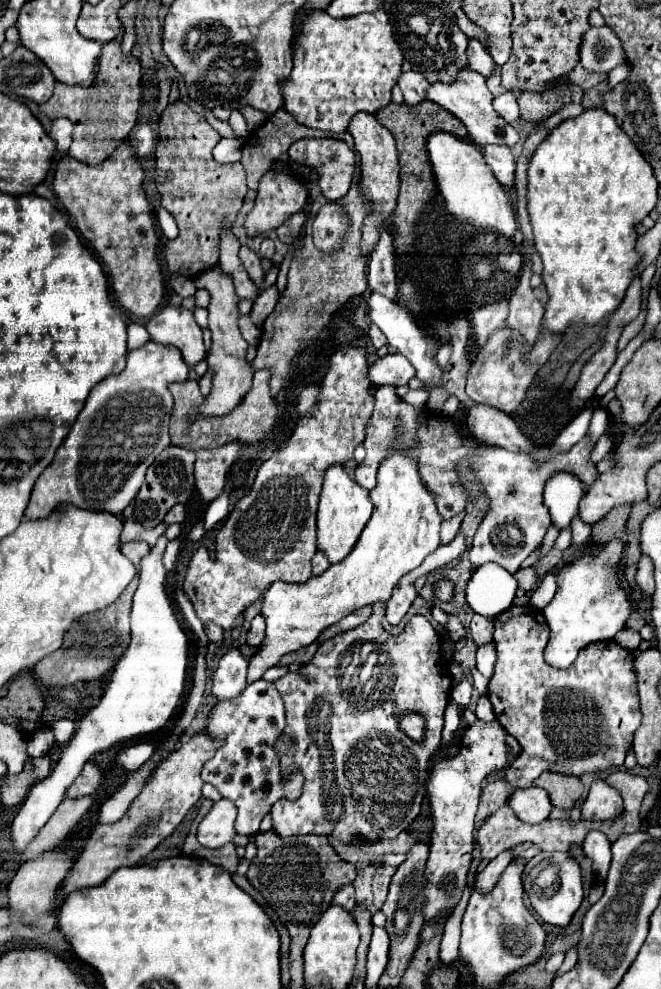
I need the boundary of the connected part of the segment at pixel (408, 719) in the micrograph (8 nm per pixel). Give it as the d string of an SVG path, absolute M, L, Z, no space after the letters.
M406 714L400 718L400 726L412 740L422 740L422 718L414 714Z

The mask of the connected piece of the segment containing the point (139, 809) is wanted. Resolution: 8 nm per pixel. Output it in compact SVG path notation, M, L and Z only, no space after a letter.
M208 728L196 732L188 742L180 744L180 748L170 754L150 776L142 792L132 800L128 812L114 824L98 824L88 838L82 854L78 856L74 868L62 882L64 894L68 896L74 890L86 886L98 886L104 882L114 870L122 866L136 866L144 856L148 856L166 836L170 836L188 810L200 800L202 796L202 766L216 754L220 742L210 738Z

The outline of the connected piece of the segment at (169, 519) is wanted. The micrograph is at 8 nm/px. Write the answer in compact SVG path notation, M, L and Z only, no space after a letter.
M174 506L172 510L170 510L170 514L164 518L164 524L182 524L184 522L184 518L186 518L186 512L184 512L184 506Z

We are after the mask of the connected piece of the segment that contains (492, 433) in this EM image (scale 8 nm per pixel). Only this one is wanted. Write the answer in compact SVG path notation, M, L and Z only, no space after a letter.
M476 404L468 408L468 428L478 440L504 446L510 452L532 452L536 448L536 444L520 432L508 414L492 406Z

